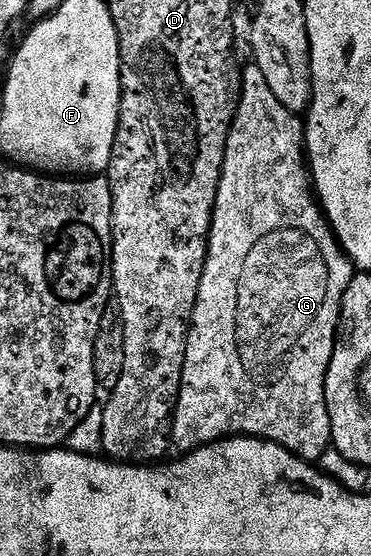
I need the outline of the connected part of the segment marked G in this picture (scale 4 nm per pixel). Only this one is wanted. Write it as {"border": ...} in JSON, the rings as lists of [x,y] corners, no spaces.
{"border":[[[249,66],[249,69],[247,69],[247,70],[246,70],[246,69],[244,69],[244,72],[243,72],[243,77],[242,77],[242,80],[241,80],[241,88],[242,88],[242,90],[241,90],[241,101],[240,101],[240,103],[238,103],[238,104],[237,104],[237,119],[236,119],[236,121],[235,121],[235,127],[234,127],[234,129],[233,129],[233,131],[232,131],[232,133],[231,133],[231,135],[230,135],[230,137],[229,137],[229,145],[228,145],[228,147],[226,147],[226,148],[225,148],[225,166],[224,166],[224,168],[223,168],[223,170],[222,170],[222,171],[221,171],[221,188],[220,188],[220,189],[219,189],[219,190],[218,190],[218,191],[217,191],[217,206],[216,206],[216,209],[215,209],[215,211],[214,211],[214,214],[213,214],[213,227],[212,227],[212,229],[211,229],[211,231],[210,231],[210,234],[209,234],[209,256],[208,256],[208,257],[207,257],[207,259],[205,259],[205,273],[204,273],[204,274],[203,274],[203,278],[202,278],[202,279],[201,279],[201,285],[200,285],[200,286],[199,286],[199,294],[198,294],[198,295],[197,295],[197,305],[196,305],[196,306],[195,306],[195,310],[194,310],[194,311],[193,311],[193,318],[192,318],[192,321],[191,321],[191,323],[190,323],[190,326],[189,326],[189,341],[188,341],[188,342],[187,342],[187,354],[186,354],[186,355],[185,355],[185,361],[184,361],[184,362],[183,362],[183,378],[182,378],[182,379],[181,379],[181,389],[180,389],[180,390],[179,390],[179,398],[178,398],[178,399],[177,399],[177,409],[176,409],[176,410],[175,410],[175,411],[174,411],[174,412],[173,412],[173,435],[172,435],[172,437],[171,437],[171,444],[172,444],[172,447],[173,447],[173,448],[174,448],[174,449],[176,449],[176,451],[177,451],[177,448],[178,448],[178,450],[179,450],[179,451],[178,451],[178,453],[181,453],[181,454],[188,454],[188,453],[190,453],[190,452],[194,452],[194,450],[195,450],[195,449],[197,449],[197,448],[202,448],[202,447],[203,447],[203,446],[207,446],[207,445],[208,445],[208,444],[213,444],[213,443],[214,443],[214,442],[216,442],[216,441],[217,441],[217,440],[223,440],[223,439],[226,439],[226,438],[228,438],[228,437],[230,437],[230,436],[254,436],[254,437],[255,437],[255,438],[259,438],[259,439],[260,439],[260,440],[270,440],[270,441],[271,441],[271,442],[275,442],[275,443],[276,443],[276,444],[278,444],[278,445],[279,445],[279,446],[283,446],[283,447],[284,447],[284,448],[286,448],[286,449],[287,449],[287,450],[291,450],[291,451],[292,451],[292,452],[294,452],[294,454],[296,454],[296,455],[297,455],[297,456],[298,456],[298,457],[299,457],[299,458],[303,458],[303,459],[304,459],[304,460],[308,460],[308,461],[310,461],[310,462],[317,462],[317,461],[320,461],[320,459],[321,459],[321,456],[322,456],[322,455],[323,455],[323,454],[324,454],[324,452],[325,452],[325,451],[327,451],[327,450],[328,450],[328,449],[329,449],[329,448],[330,448],[330,447],[331,447],[331,445],[332,445],[332,442],[333,442],[333,431],[332,431],[332,430],[331,430],[331,414],[330,414],[330,413],[329,413],[329,406],[328,406],[328,404],[327,404],[327,398],[326,398],[326,397],[325,397],[325,383],[326,383],[326,382],[327,382],[327,376],[328,376],[328,374],[329,374],[329,369],[330,369],[330,368],[332,368],[332,367],[333,367],[333,351],[334,351],[334,350],[336,350],[336,348],[337,348],[337,342],[338,342],[338,339],[339,339],[339,329],[340,329],[340,327],[341,327],[341,325],[342,325],[342,323],[343,323],[343,321],[342,321],[342,318],[341,318],[341,307],[342,307],[342,306],[344,306],[344,304],[345,304],[345,295],[346,295],[346,294],[347,294],[347,290],[348,290],[348,289],[349,289],[349,284],[350,284],[350,282],[352,282],[352,281],[353,281],[353,277],[354,277],[354,275],[355,275],[355,265],[354,265],[354,263],[353,263],[353,261],[352,261],[352,260],[350,260],[350,259],[349,259],[349,257],[348,257],[348,256],[346,256],[346,255],[345,255],[345,249],[344,249],[344,248],[342,248],[342,247],[341,247],[341,245],[340,245],[340,244],[338,244],[338,243],[337,243],[337,237],[336,237],[336,236],[334,236],[334,234],[333,234],[333,229],[332,229],[332,227],[331,227],[331,225],[330,225],[330,223],[329,223],[329,221],[328,221],[328,220],[326,220],[326,219],[325,219],[325,214],[324,214],[324,212],[322,212],[322,210],[321,210],[321,205],[320,205],[320,203],[319,203],[319,201],[318,201],[318,199],[317,199],[317,197],[316,197],[316,195],[315,195],[315,189],[314,189],[314,187],[313,187],[313,182],[312,182],[312,179],[311,179],[311,173],[310,173],[310,170],[309,170],[309,166],[308,166],[308,163],[307,163],[307,151],[306,151],[306,144],[305,144],[305,125],[304,125],[304,123],[303,123],[303,120],[302,120],[302,117],[301,117],[301,116],[300,116],[300,115],[298,115],[298,113],[296,113],[296,112],[292,112],[292,111],[291,111],[291,110],[287,110],[287,106],[283,106],[283,102],[279,102],[279,98],[275,98],[275,94],[271,94],[271,86],[267,86],[267,78],[263,78],[263,70],[259,70],[259,69],[258,69],[258,68],[257,68],[257,67],[255,67],[255,66]]]}

